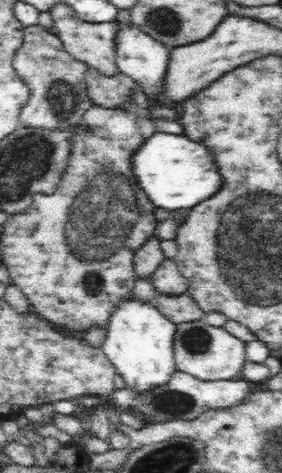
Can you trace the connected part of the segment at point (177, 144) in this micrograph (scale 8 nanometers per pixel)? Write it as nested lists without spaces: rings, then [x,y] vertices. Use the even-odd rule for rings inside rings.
[[[155,132],[131,153],[129,172],[150,204],[170,213],[181,209],[188,211],[201,200],[212,197],[221,186],[209,150],[183,134]]]

